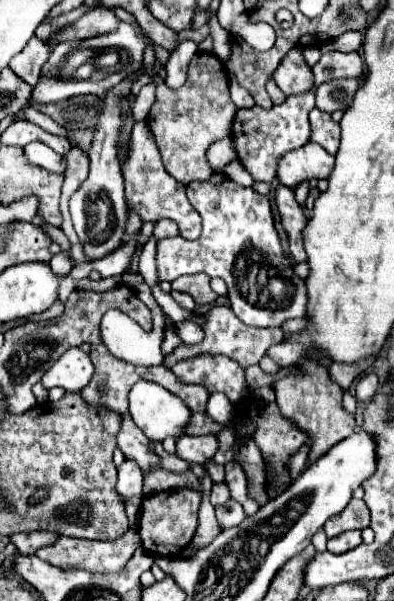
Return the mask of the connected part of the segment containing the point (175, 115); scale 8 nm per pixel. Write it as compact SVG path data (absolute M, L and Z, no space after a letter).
M197 52L193 56L187 80L181 88L171 89L164 82L157 84L155 104L147 114L147 126L155 136L167 172L185 186L193 180L207 180L213 174L205 156L207 148L231 134L235 114L237 108L229 98L227 70L211 52Z

